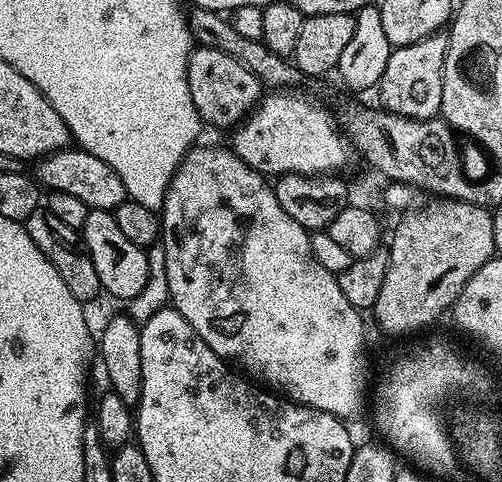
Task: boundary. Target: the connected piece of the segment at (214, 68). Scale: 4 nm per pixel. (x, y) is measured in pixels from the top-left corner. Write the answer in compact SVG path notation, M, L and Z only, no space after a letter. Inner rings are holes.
M196 46L192 50L187 62L187 80L200 120L204 124L212 123L215 127L231 129L242 123L255 110L261 98L259 78L249 73L241 61L235 61L229 57L229 53L221 53L217 49Z

